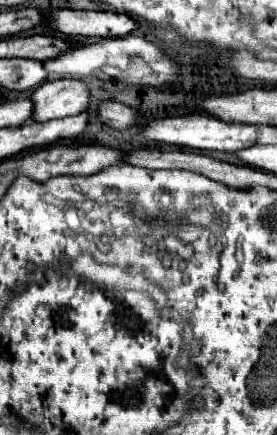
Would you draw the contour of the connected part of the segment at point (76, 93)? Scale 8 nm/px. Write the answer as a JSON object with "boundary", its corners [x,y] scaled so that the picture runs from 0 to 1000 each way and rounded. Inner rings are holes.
{"boundary":[[[191,184],[148,193],[119,216],[112,230],[126,239],[119,276],[162,280],[191,271],[235,271],[314,253],[329,234],[329,207],[292,184]]]}

